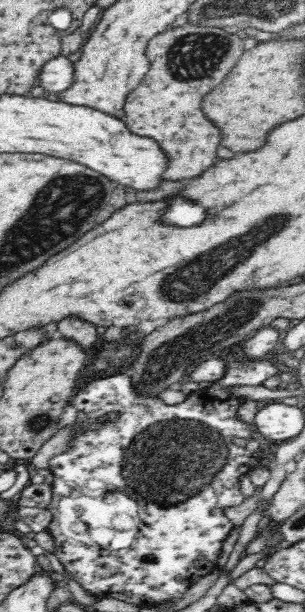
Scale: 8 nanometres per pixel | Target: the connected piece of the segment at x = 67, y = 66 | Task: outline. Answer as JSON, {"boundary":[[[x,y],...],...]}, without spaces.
{"boundary":[[[59,55],[47,61],[41,73],[41,86],[49,92],[63,93],[71,89],[73,83],[75,83],[75,66],[69,58]]]}

